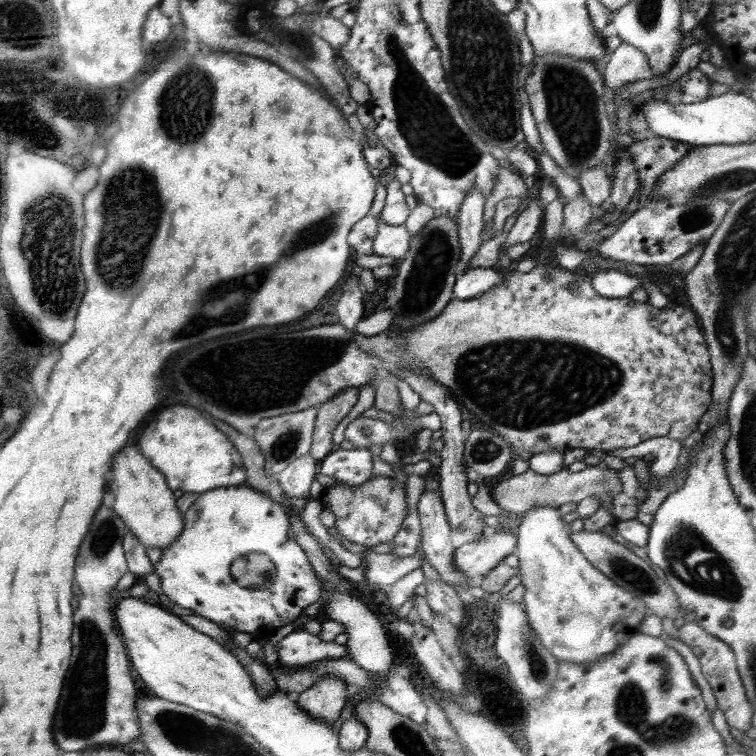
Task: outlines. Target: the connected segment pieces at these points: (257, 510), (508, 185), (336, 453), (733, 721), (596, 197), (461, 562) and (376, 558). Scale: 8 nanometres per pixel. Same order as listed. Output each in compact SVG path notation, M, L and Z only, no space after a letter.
M250 486L218 487L199 493L194 504L192 504L186 512L183 512L184 526L181 535L178 536L175 541L172 541L171 545L168 545L162 550L161 559L155 565L156 574L158 574L158 578L160 578L162 592L164 592L174 604L178 604L178 606L182 606L182 608L189 608L196 612L198 616L207 618L218 626L220 626L220 624L222 624L222 626L232 626L232 628L236 628L236 631L248 633L253 640L259 640L261 642L277 629L282 628L282 626L291 623L296 624L299 619L303 619L302 612L304 612L304 609L308 605L314 604L314 602L320 598L322 589L302 547L296 541L288 539L288 534L291 533L290 517L291 512L287 511L280 503L274 502L269 497L269 494L256 491Z
M498 166L498 177L494 181L494 187L492 187L492 193L487 198L487 202L484 208L484 225L486 227L493 227L493 221L496 221L495 210L498 202L509 197L515 197L518 199L530 200L530 194L528 194L528 187L524 183L523 177L514 174L511 168L506 166Z
M336 447L318 465L318 472L350 486L358 486L372 476L372 450L344 450Z
M685 622L678 629L677 638L685 645L688 645L692 649L694 656L700 661L702 674L712 687L716 702L718 703L718 709L724 711L724 717L726 717L728 725L743 733L752 728L753 705L746 697L744 685L742 685L742 680L737 670L735 655L728 647L728 644L708 634L695 622Z
M604 163L584 170L577 180L580 183L582 195L595 209L607 203L611 194L611 178L605 172Z
M485 529L481 536L455 549L454 564L470 583L476 583L480 576L488 574L508 554L516 551L516 539L513 529L510 533L506 529Z
M343 539L341 543L350 552L361 556L362 568L366 570L368 584L377 584L384 589L396 584L400 578L412 570L421 568L426 560L424 551L414 553L412 556L396 556L393 552L362 546L346 539Z

